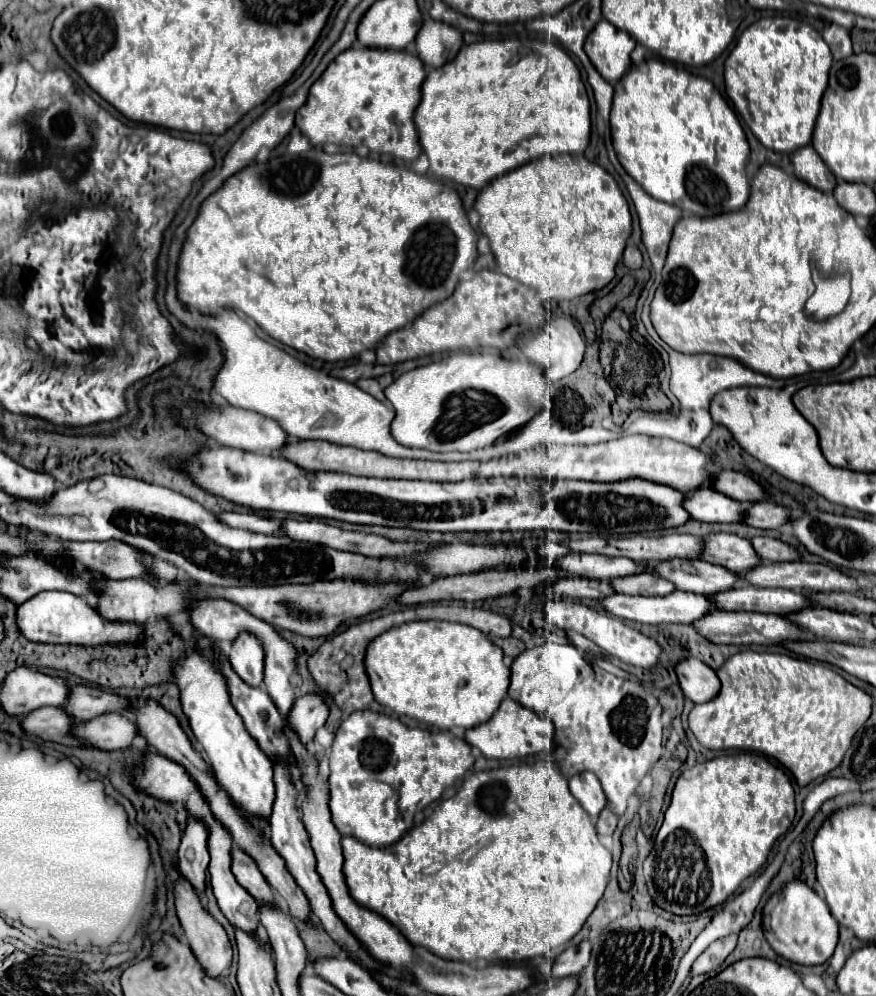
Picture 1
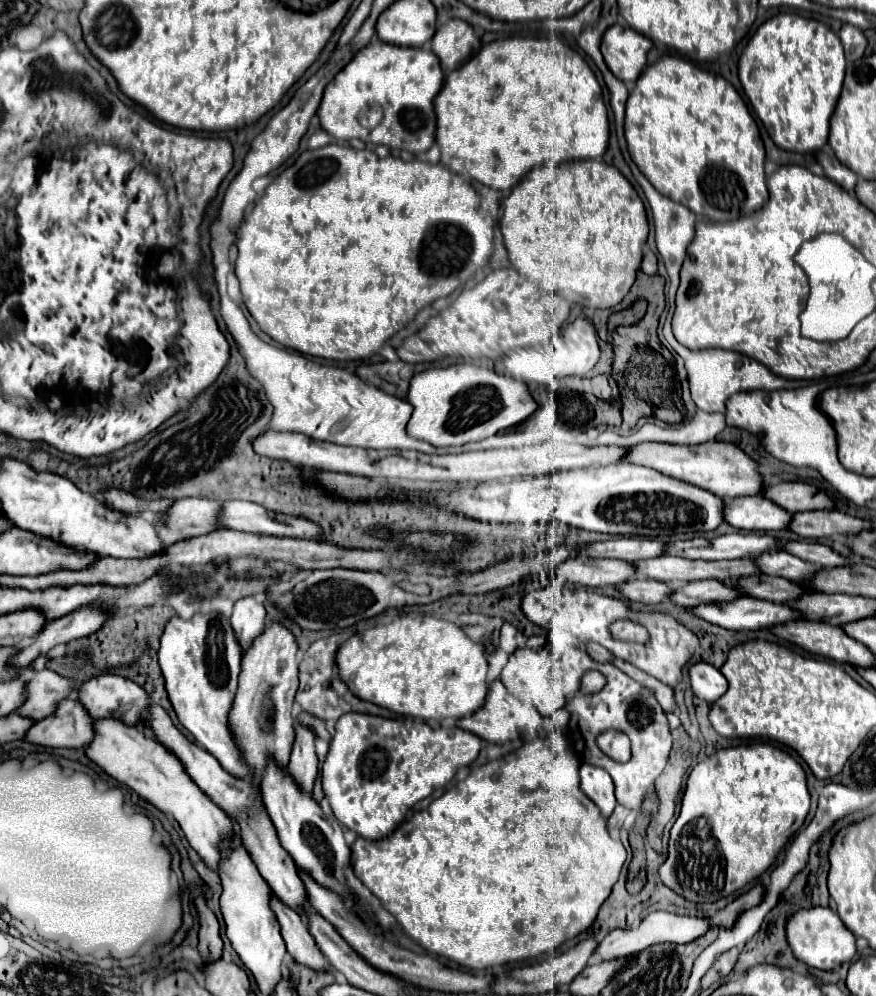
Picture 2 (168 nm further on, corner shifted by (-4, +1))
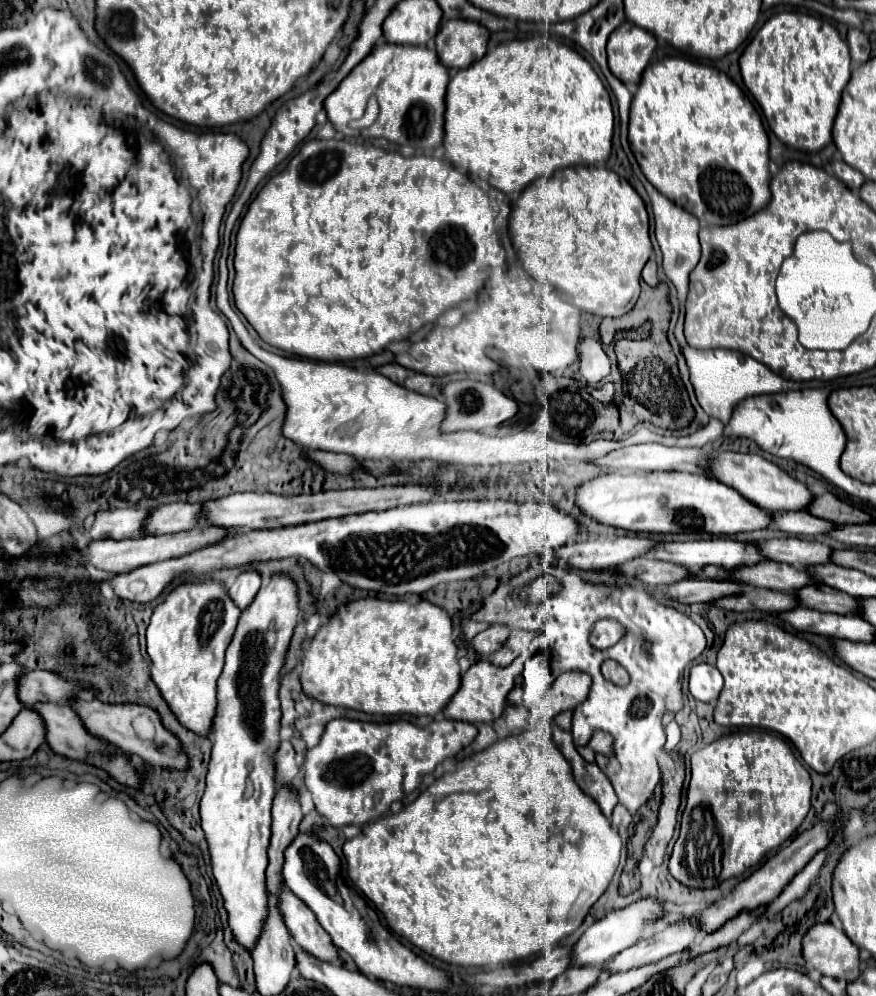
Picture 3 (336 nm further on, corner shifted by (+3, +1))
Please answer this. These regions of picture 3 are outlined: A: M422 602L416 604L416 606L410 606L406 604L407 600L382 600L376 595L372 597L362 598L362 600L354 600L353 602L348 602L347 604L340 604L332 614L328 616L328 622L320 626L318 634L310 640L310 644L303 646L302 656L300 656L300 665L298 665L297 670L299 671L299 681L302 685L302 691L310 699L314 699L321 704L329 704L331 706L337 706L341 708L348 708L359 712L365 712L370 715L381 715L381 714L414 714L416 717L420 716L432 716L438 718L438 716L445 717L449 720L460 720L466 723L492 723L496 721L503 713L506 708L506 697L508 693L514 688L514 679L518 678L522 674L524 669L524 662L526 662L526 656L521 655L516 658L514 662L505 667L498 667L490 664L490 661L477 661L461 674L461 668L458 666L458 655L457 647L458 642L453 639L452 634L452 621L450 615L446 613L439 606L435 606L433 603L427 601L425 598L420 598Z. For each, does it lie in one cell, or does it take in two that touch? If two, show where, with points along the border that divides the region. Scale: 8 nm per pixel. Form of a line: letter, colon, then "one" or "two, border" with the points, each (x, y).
A: two, border (461, 674), (459, 686), (441, 710), (441, 714)

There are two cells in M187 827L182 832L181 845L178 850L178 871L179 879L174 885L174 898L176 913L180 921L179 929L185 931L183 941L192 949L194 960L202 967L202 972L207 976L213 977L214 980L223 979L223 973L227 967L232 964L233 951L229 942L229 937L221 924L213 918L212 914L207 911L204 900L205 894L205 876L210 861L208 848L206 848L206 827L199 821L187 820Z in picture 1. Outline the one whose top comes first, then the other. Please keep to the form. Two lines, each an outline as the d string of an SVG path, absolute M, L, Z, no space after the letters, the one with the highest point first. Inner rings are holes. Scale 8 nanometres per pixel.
M187 820L187 827L182 832L181 845L178 850L178 871L185 882L189 882L194 892L205 900L205 876L210 861L206 848L206 827L199 821Z
M179 877L174 885L176 913L180 921L179 929L185 931L183 941L192 949L194 960L202 967L202 972L214 980L223 979L223 973L232 964L233 951L229 937L221 924L207 911L204 901L194 892L189 882Z

